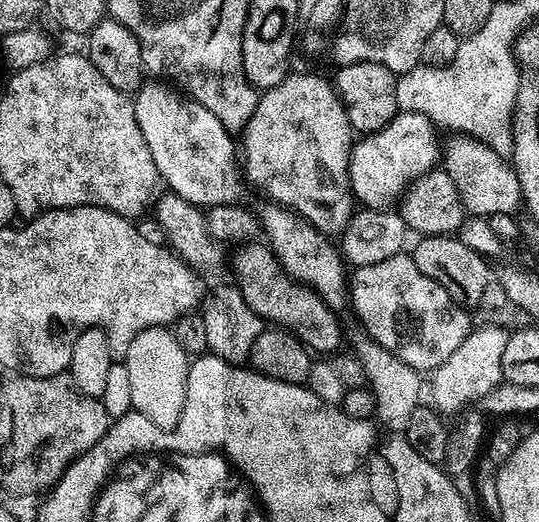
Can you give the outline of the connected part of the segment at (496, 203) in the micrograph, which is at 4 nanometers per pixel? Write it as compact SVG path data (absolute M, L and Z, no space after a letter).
M457 137L449 147L449 153L444 154L443 167L448 171L451 181L465 202L466 212L470 216L488 217L495 213L508 215L520 212L523 207L519 177L514 171L512 162L506 161L499 153L489 148L489 144L472 137Z

